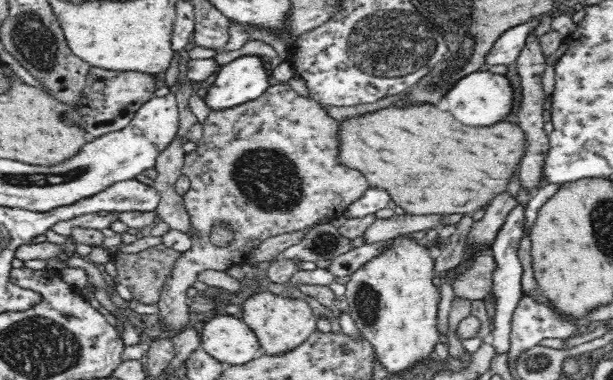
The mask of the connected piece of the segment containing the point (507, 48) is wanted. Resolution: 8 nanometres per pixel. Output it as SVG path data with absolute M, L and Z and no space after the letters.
M534 18L524 24L508 28L492 45L492 48L483 56L483 62L489 66L507 66L515 62L524 46L526 37L538 24Z

